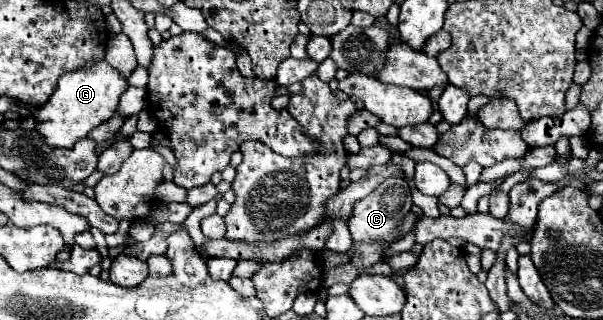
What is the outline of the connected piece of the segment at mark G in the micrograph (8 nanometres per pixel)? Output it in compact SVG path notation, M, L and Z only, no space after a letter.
M97 60L91 66L65 74L59 78L59 86L55 94L51 94L49 102L45 102L33 114L37 120L35 132L43 134L43 140L49 146L71 150L77 140L85 138L95 126L107 122L115 114L119 98L127 88L129 88L127 80L105 60Z

